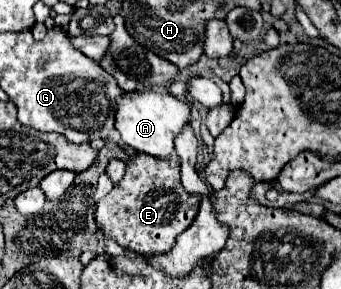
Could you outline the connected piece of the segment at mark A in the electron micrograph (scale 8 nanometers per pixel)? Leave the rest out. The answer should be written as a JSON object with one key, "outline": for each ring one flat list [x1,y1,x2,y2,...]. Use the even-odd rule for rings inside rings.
{"outline":[[125,92,125,96,117,100,115,130,121,134,121,140,139,154,169,158,169,154,173,152,173,140,187,122,189,104,167,92]]}

